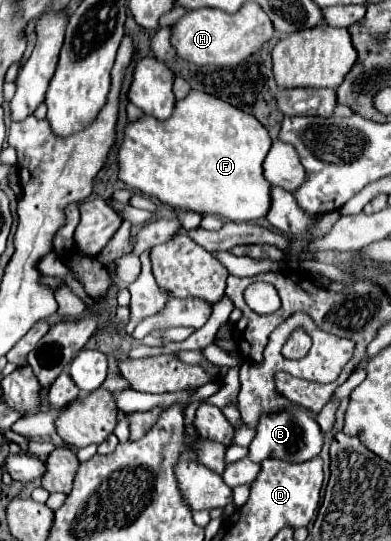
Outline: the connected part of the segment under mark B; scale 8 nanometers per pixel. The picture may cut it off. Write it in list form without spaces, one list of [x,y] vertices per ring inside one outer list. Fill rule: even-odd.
[[[290,401],[290,407],[278,411],[278,413],[268,413],[260,415],[258,419],[258,433],[250,445],[250,459],[252,461],[262,461],[266,457],[278,457],[278,459],[288,459],[294,463],[308,461],[320,453],[320,425],[316,419],[310,415],[310,411],[294,401]]]

